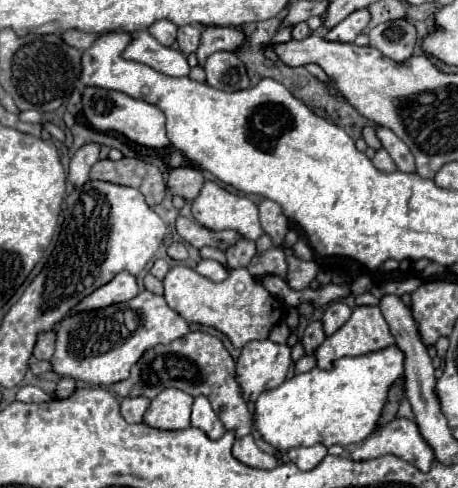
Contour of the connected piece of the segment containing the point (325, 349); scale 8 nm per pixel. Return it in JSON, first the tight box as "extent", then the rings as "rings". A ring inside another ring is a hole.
{"extent":[315,306,395,370],"rings":[[[357,306],[351,314],[351,318],[329,338],[325,338],[325,342],[319,346],[319,350],[315,352],[317,358],[317,366],[323,370],[331,370],[333,362],[343,358],[343,356],[363,356],[369,352],[377,352],[383,348],[395,346],[395,338],[389,332],[389,326],[381,314],[381,310],[377,306]]]}

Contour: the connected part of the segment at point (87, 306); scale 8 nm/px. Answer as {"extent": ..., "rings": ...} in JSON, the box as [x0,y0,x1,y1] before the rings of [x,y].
{"extent":[71,272,139,312],"rings":[[[119,272],[109,284],[101,286],[99,290],[95,290],[91,296],[87,296],[79,306],[75,306],[75,310],[71,312],[79,312],[79,310],[99,310],[117,302],[127,302],[131,298],[135,298],[139,292],[135,276],[127,274],[127,272]]]}

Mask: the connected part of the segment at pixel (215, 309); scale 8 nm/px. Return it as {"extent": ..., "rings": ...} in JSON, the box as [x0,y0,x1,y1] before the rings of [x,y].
{"extent":[163,264,285,348],"rings":[[[177,264],[165,276],[163,286],[169,308],[179,312],[187,322],[197,322],[221,330],[225,336],[229,336],[235,348],[243,348],[251,340],[265,340],[273,324],[281,322],[285,314],[283,304],[275,300],[261,284],[257,284],[247,268],[233,270],[223,282],[213,282],[197,274],[193,268]]]}

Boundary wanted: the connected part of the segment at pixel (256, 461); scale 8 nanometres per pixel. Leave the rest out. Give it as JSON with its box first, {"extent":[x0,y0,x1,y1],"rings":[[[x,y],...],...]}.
{"extent":[233,434,279,470],"rings":[[[251,434],[235,440],[235,444],[233,444],[233,456],[235,456],[239,462],[251,466],[251,468],[273,470],[273,468],[279,464],[279,460],[277,460],[275,456],[265,454],[265,452],[261,452],[261,450],[257,448],[257,444],[255,444],[255,440],[253,440]]]}

